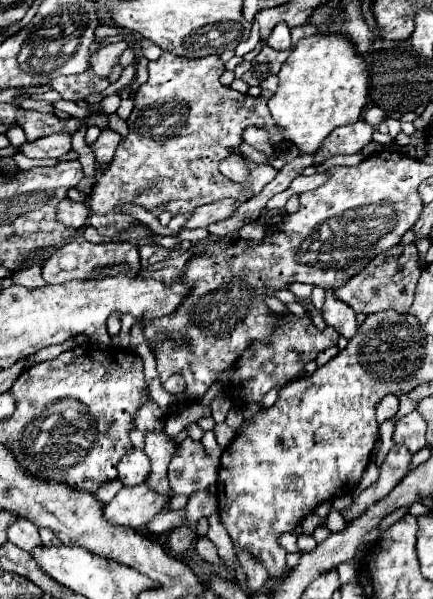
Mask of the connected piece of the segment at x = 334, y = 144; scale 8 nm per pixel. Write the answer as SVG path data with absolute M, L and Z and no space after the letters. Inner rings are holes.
M357 121L353 125L337 127L337 131L333 131L329 135L329 139L323 143L323 147L319 149L319 157L317 157L315 165L323 163L323 159L337 155L337 153L351 155L351 153L361 151L367 143L371 143L373 131L375 131L373 125L369 125L365 121Z

